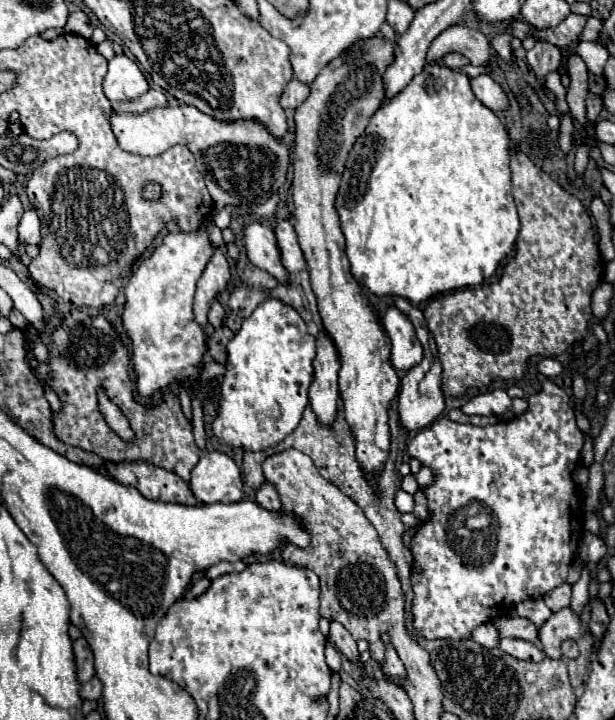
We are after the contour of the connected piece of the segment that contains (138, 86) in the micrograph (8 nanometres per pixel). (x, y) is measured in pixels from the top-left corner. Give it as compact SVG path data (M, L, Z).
M114 56L108 64L108 72L104 76L102 88L108 100L128 102L148 92L150 86L134 60L130 60L128 56Z

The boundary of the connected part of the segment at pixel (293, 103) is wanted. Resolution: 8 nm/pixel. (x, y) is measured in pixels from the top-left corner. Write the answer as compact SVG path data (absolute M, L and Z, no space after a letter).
M294 78L294 80L288 82L288 86L286 86L280 102L282 102L284 108L298 108L308 98L308 94L310 94L310 86Z

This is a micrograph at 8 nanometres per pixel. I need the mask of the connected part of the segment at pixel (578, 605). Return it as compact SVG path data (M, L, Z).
M584 568L582 570L582 576L580 576L580 580L572 586L572 610L574 612L582 612L582 608L584 608L584 604L588 602L588 582L590 582L590 570L588 568Z

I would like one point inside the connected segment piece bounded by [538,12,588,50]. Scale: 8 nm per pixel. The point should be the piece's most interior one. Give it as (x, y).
(566, 35)

